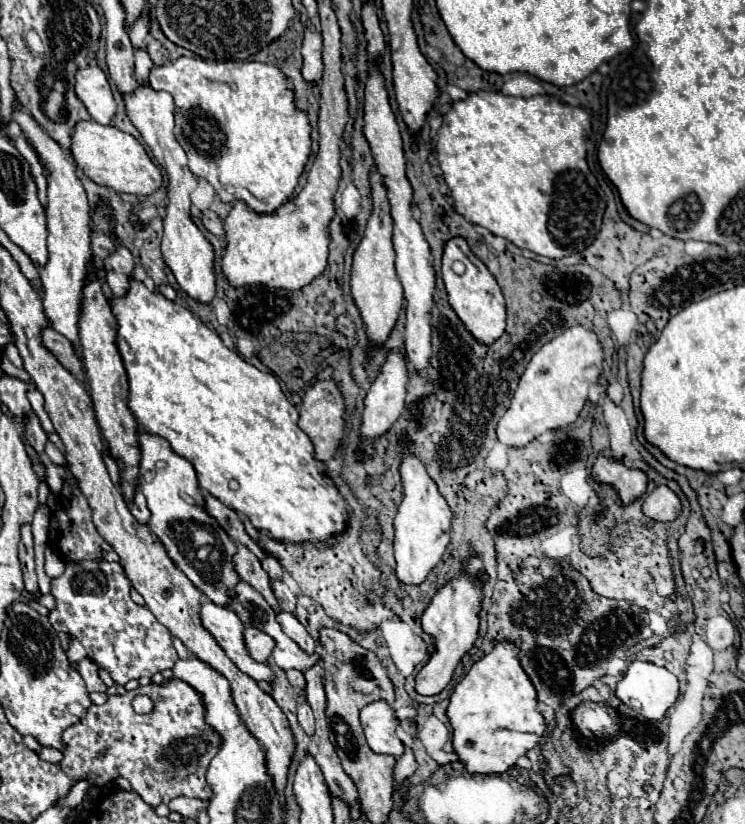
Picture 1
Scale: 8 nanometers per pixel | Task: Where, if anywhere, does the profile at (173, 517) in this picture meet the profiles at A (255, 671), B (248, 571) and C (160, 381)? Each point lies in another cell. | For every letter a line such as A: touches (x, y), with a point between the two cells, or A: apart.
A: touches (215, 604)
B: touches (234, 564)
C: touches (177, 454)

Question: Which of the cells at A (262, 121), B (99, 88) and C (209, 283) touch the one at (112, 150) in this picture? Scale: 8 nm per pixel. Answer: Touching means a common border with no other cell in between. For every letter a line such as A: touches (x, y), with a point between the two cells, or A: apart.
A: apart
B: touches (99, 122)
C: touches (158, 164)

